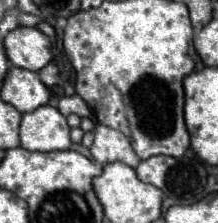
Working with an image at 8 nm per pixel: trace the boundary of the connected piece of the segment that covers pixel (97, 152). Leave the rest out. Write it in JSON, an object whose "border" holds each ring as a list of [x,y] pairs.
{"border":[[[97,124],[95,142],[89,150],[91,150],[91,156],[95,158],[95,162],[99,162],[99,164],[119,160],[119,162],[129,164],[131,168],[137,168],[137,164],[141,162],[139,156],[133,152],[129,138],[123,136],[119,130],[113,130],[103,124]]]}

